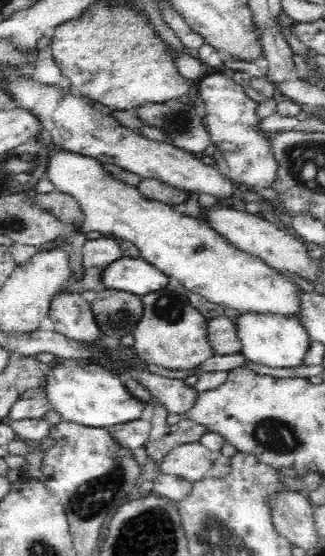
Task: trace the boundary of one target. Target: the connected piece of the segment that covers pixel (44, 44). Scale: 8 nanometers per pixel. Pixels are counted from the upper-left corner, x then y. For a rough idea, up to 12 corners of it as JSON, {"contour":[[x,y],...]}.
{"contour":[[50,35],[36,43],[33,78],[42,84],[70,88],[70,79],[54,62]]}

